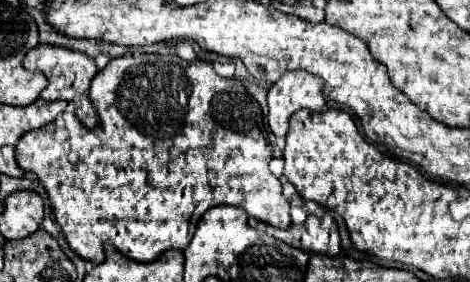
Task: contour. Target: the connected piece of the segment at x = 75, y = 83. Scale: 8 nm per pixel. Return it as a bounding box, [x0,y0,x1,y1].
[23,43,99,129]

